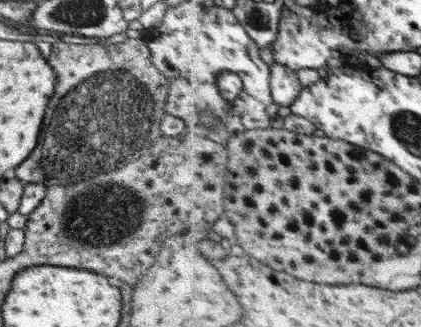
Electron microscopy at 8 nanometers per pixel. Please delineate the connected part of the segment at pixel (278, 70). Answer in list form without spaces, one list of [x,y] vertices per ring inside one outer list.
[[[274,62],[271,65],[271,88],[274,103],[290,108],[302,92],[303,86],[298,71]]]

